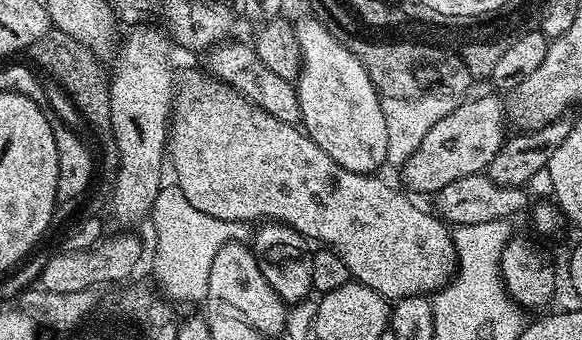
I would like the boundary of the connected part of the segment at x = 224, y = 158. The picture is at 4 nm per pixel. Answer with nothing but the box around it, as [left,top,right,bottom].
[166,73,457,300]

